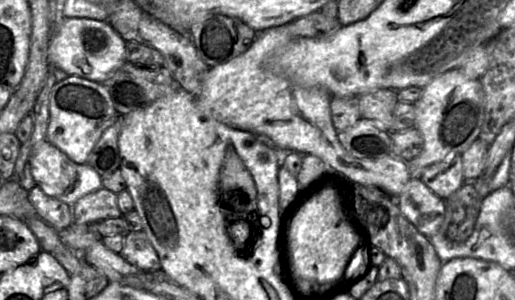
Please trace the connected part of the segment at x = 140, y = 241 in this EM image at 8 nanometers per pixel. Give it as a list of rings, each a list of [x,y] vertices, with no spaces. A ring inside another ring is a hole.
[[[143,230],[126,233],[123,249],[119,254],[140,270],[158,271],[161,269],[159,257]]]

